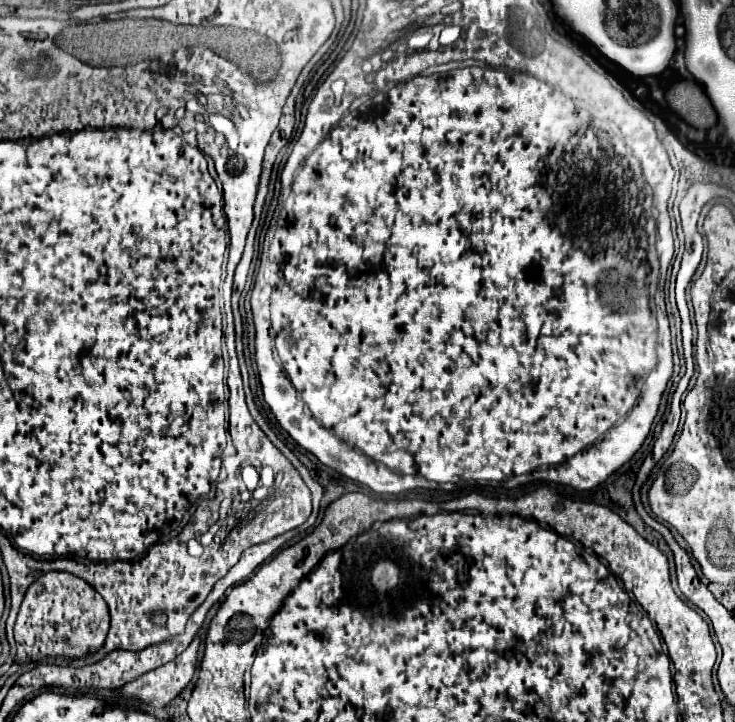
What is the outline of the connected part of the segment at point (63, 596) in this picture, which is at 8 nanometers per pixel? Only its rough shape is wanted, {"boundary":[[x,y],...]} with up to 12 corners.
{"boundary":[[51,571],[29,585],[17,665],[81,657],[109,631],[105,599]]}

